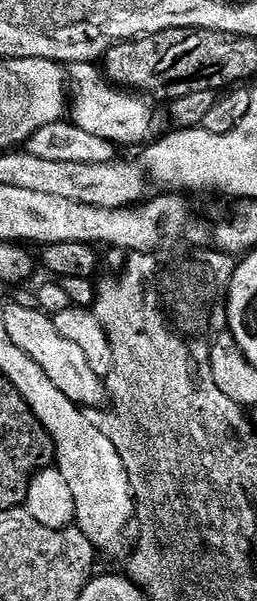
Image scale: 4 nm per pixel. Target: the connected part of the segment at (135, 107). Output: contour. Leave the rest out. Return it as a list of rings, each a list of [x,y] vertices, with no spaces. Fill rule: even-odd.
[[[96,63],[74,64],[71,68],[71,122],[95,138],[107,138],[118,146],[144,146],[158,139],[157,112],[144,95],[122,90],[105,79],[105,73]]]

